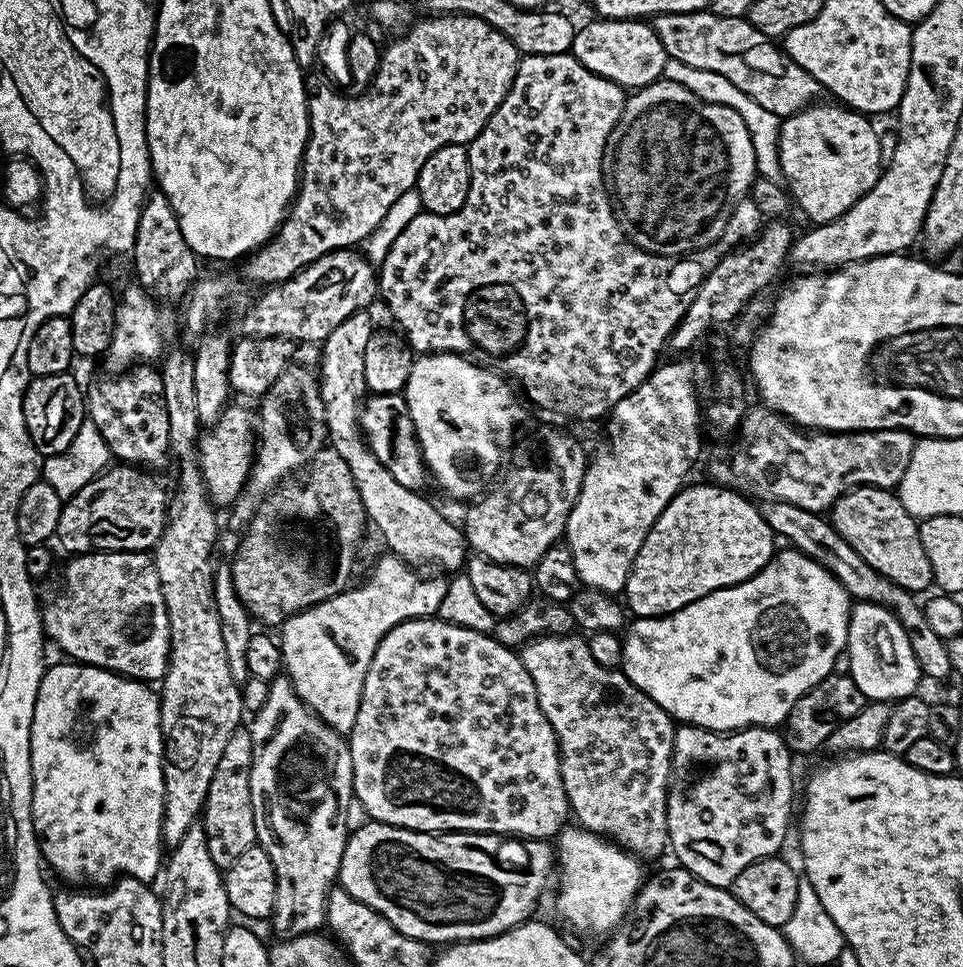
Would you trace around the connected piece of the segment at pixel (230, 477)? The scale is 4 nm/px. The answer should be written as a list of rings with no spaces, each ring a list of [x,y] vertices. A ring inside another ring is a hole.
[[[235,402],[229,403],[221,412],[216,423],[199,437],[198,459],[203,473],[208,499],[213,505],[231,506],[236,503],[248,481],[254,459],[254,416]],[[208,432],[208,433],[207,433]]]

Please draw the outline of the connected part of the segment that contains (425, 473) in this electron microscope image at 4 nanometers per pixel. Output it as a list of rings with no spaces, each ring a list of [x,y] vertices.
[[[399,392],[372,394],[363,401],[360,410],[360,430],[370,446],[374,458],[390,470],[394,482],[420,492],[430,484],[430,473],[424,464],[424,455],[416,437],[416,427],[410,418],[408,404]]]

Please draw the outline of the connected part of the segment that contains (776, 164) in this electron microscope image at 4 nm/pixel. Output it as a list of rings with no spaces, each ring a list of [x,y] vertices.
[[[670,60],[664,67],[663,79],[670,82],[678,82],[678,86],[686,86],[690,94],[698,94],[705,102],[714,102],[722,106],[730,106],[738,114],[742,114],[742,122],[746,122],[746,130],[750,130],[750,142],[754,142],[754,158],[756,159],[756,171],[759,176],[766,178],[766,182],[774,182],[783,185],[785,183],[782,162],[780,161],[780,126],[781,117],[770,114],[763,106],[758,106],[754,98],[742,94],[734,82],[722,78],[722,74],[714,74],[714,70],[697,70],[695,66],[686,66],[686,62]]]

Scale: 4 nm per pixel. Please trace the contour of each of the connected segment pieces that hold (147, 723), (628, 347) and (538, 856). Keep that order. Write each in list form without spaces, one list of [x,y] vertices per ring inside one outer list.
[[[63,662],[64,664],[56,664],[45,667],[44,677],[38,686],[38,698],[34,702],[34,718],[30,726],[30,766],[32,767],[32,825],[36,831],[36,842],[40,845],[40,855],[43,863],[49,869],[53,868],[58,875],[64,880],[69,880],[72,886],[108,886],[113,883],[121,874],[132,876],[135,880],[152,882],[152,879],[159,877],[162,872],[162,814],[164,813],[164,739],[162,738],[162,730],[160,729],[160,697],[155,691],[152,692],[147,683],[142,680],[130,680],[123,676],[119,676],[117,672],[108,672],[105,668],[95,668],[89,664],[77,664],[75,662]]]
[[[568,52],[562,54],[525,55],[516,67],[516,77],[506,94],[506,98],[494,110],[486,126],[467,145],[470,162],[470,190],[466,202],[454,214],[439,216],[433,212],[421,212],[414,222],[394,238],[390,254],[378,265],[378,296],[388,307],[388,312],[404,327],[403,335],[411,345],[413,353],[454,352],[471,357],[475,363],[487,366],[509,381],[520,383],[519,391],[528,395],[532,404],[540,408],[557,408],[564,416],[573,416],[576,420],[596,420],[607,417],[619,400],[626,398],[657,367],[656,355],[666,348],[669,336],[675,330],[684,312],[695,298],[696,291],[703,280],[716,266],[719,260],[732,249],[741,247],[752,239],[762,227],[762,217],[758,206],[751,198],[745,198],[734,206],[730,214],[728,229],[719,240],[701,248],[695,255],[683,258],[659,256],[642,250],[624,233],[617,209],[606,183],[606,149],[617,131],[618,125],[626,112],[626,92],[620,85],[586,70],[578,58]]]
[[[369,822],[363,824],[357,832],[351,833],[344,847],[342,862],[340,863],[340,875],[338,877],[339,887],[345,888],[358,902],[370,906],[378,914],[386,918],[404,936],[409,936],[415,940],[423,940],[429,946],[447,946],[453,942],[463,942],[465,940],[488,940],[492,936],[497,936],[503,932],[509,932],[511,928],[516,928],[523,924],[525,920],[533,915],[536,903],[544,896],[544,891],[548,888],[548,879],[554,876],[554,848],[548,840],[528,840],[528,860],[521,864],[515,864],[506,853],[500,852],[501,837],[496,834],[481,834],[479,832],[415,832],[409,828],[395,828],[393,824],[382,824],[379,822]]]

